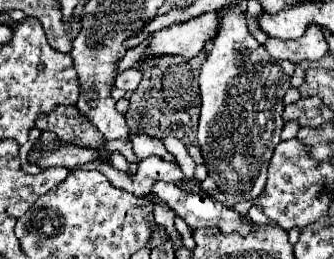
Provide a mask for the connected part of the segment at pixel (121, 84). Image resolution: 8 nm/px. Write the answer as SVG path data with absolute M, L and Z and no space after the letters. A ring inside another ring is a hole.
M130 67L130 69L126 69L124 73L120 73L116 77L116 87L122 89L122 91L134 91L138 87L140 79L142 79L142 71Z

